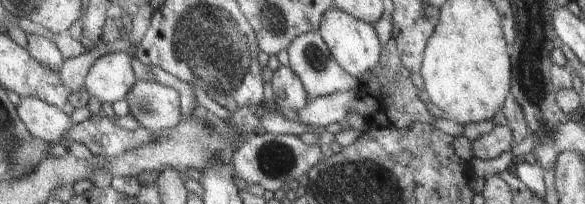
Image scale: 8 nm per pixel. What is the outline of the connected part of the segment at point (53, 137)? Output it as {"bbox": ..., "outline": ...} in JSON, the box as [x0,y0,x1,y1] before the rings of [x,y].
{"bbox":[17,97,75,145],"outline":[[[22,97],[17,112],[33,136],[54,145],[63,144],[67,140],[65,134],[75,125],[61,107],[37,97]]]}

